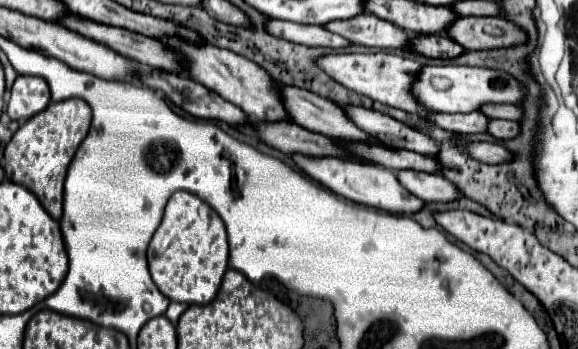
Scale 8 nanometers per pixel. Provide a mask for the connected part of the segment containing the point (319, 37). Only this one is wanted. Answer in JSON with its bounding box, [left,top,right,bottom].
[265,19,351,47]

